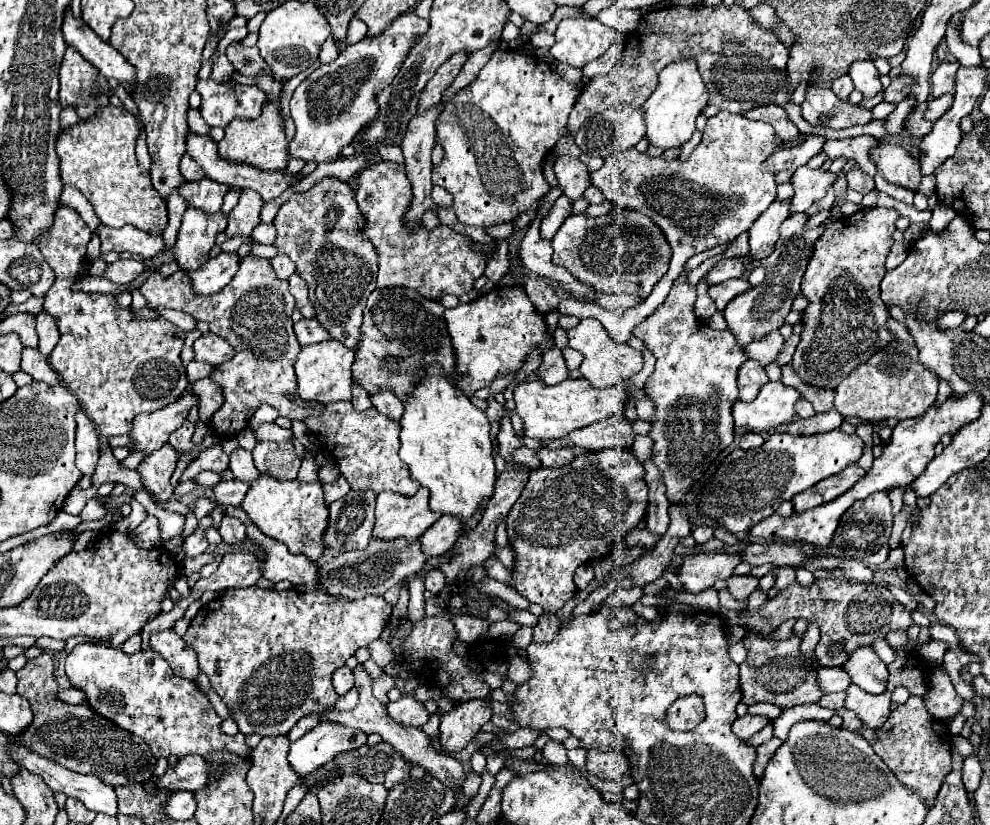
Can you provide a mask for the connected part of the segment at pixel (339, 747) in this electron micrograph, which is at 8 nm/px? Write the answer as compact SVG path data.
M316 725L302 739L290 745L288 763L300 777L306 777L324 767L338 753L362 747L366 739L368 735L360 729L342 725Z

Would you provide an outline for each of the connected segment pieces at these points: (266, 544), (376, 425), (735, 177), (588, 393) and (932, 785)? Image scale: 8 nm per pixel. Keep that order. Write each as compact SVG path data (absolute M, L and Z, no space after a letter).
M224 505L224 515L226 517L236 517L246 525L246 535L248 539L256 545L256 551L262 553L262 573L264 579L268 579L270 583L278 583L278 581L290 581L292 585L304 585L304 589L314 587L316 591L316 563L310 563L306 557L300 555L292 555L288 553L286 545L266 537L244 513L242 507L232 507L232 505Z
M338 401L324 405L320 415L306 417L304 423L316 437L318 447L334 457L340 473L348 479L352 489L372 489L374 493L392 491L400 495L414 495L420 489L418 481L410 477L408 465L404 465L404 461L398 457L400 421L388 419L374 407L362 413L356 411L350 401Z
M720 111L708 119L704 137L688 161L650 157L648 153L640 153L636 147L608 157L604 165L590 175L592 185L602 189L616 207L640 211L660 225L672 247L670 269L638 307L610 311L596 303L580 305L580 301L564 299L560 301L558 311L574 317L596 317L616 341L626 343L632 329L664 303L676 277L684 271L684 265L692 255L714 249L722 243L732 243L738 235L750 231L752 223L770 207L776 199L776 181L774 171L768 169L764 161L780 145L780 137L774 133L772 125Z
M564 379L552 387L546 387L540 381L520 383L514 389L514 401L516 413L526 425L526 435L540 439L560 439L580 427L614 415L624 415L626 411L626 393L622 387L594 389L586 379Z
M910 697L904 705L900 705L900 709L892 711L886 725L876 731L868 729L862 721L858 721L858 717L850 709L838 709L836 713L844 719L844 725L842 725L844 729L856 731L870 741L872 749L878 753L878 757L882 757L882 761L892 769L892 773L900 777L900 783L906 789L920 795L926 807L934 805L934 799L938 795L938 789L944 777L952 771L952 763L950 763L952 735L946 723L936 721L928 715L928 711L924 709L922 697Z

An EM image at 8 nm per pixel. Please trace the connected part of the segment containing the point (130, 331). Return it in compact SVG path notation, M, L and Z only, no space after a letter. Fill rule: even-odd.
M60 207L54 215L54 225L48 229L46 237L38 237L34 243L40 247L46 263L52 267L56 281L44 295L44 311L50 313L56 319L56 327L60 331L60 341L56 343L50 365L60 375L62 383L78 397L84 413L94 421L96 429L104 437L112 435L128 435L130 423L138 413L152 413L156 409L162 409L174 401L180 399L184 389L188 389L186 379L186 367L180 359L180 351L186 339L186 333L172 325L170 321L156 317L156 319L134 319L132 309L122 309L116 303L114 295L106 293L84 293L74 291L72 285L76 281L76 275L90 265L86 257L86 245L90 243L92 231L82 221L82 217L70 209Z

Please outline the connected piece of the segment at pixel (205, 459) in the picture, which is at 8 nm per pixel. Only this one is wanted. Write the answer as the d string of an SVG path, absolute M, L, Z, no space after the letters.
M220 445L202 451L202 453L198 455L198 459L194 459L194 461L186 467L186 471L182 473L180 481L194 479L194 475L198 475L200 471L212 471L210 467L218 467L218 471L224 471L224 469L228 467L228 455L222 451Z

